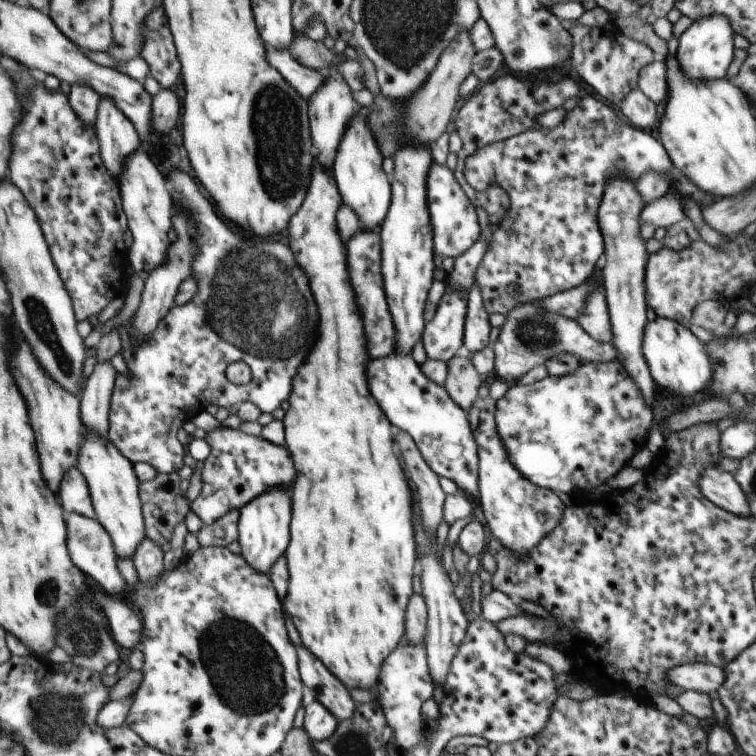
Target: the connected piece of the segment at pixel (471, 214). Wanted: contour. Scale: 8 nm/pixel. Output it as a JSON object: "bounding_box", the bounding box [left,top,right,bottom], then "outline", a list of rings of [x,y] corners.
{"bounding_box":[427,164,479,258],"outline":[[[431,164],[429,176],[427,176],[427,198],[429,198],[429,212],[431,212],[431,226],[435,232],[435,254],[445,258],[459,258],[465,250],[469,250],[479,236],[479,226],[477,226],[477,216],[471,200],[459,186],[455,174],[447,170],[445,166]]]}

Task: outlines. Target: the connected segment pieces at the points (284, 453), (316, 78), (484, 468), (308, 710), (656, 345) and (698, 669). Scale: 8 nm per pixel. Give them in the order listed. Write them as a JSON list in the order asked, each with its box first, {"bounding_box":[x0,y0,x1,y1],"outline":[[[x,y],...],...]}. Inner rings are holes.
[{"bounding_box":[193,428,297,526],"outline":[[[221,428],[215,432],[209,432],[205,436],[207,444],[211,446],[211,456],[203,462],[203,490],[199,498],[193,502],[193,514],[197,514],[203,522],[203,526],[213,526],[219,520],[223,520],[231,510],[243,510],[255,498],[267,494],[275,486],[281,486],[285,490],[291,490],[297,470],[293,464],[293,458],[287,450],[287,446],[277,446],[269,442],[267,438],[251,436],[247,432]]]},{"bounding_box":[267,48,325,98],"outline":[[[269,48],[267,60],[299,90],[299,94],[303,94],[303,98],[309,98],[325,80],[321,76],[321,72],[299,64],[297,58],[293,56],[291,48],[287,48],[287,50],[271,50]]]},{"bounding_box":[467,398,565,556],"outline":[[[477,398],[467,410],[473,436],[479,446],[479,498],[475,502],[477,516],[491,526],[493,538],[499,538],[505,548],[513,550],[517,556],[533,552],[541,538],[545,538],[553,528],[559,526],[563,518],[565,504],[555,496],[553,490],[535,486],[511,464],[507,450],[495,428],[497,402],[487,398]]]},{"bounding_box":[303,690,339,742],"outline":[[[305,690],[303,694],[303,706],[305,706],[305,720],[303,720],[303,730],[309,734],[311,742],[323,742],[335,734],[339,720],[321,704],[313,698],[313,692]]]},{"bounding_box":[643,318,713,398],"outline":[[[655,318],[653,322],[647,322],[643,334],[643,358],[647,360],[651,378],[663,392],[669,392],[673,396],[695,398],[697,394],[703,394],[711,384],[713,366],[707,346],[699,344],[699,340],[689,332],[689,326],[675,320]]]},{"bounding_box":[667,664,725,696],"outline":[[[683,664],[667,672],[667,678],[673,686],[693,690],[699,694],[715,696],[719,686],[725,680],[725,670],[713,664]]]}]

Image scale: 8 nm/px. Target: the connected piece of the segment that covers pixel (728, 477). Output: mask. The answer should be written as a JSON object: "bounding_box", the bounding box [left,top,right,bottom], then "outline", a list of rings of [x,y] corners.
{"bounding_box":[699,468,751,518],"outline":[[[709,468],[699,478],[699,488],[715,506],[741,518],[751,516],[751,506],[733,474],[721,468]]]}

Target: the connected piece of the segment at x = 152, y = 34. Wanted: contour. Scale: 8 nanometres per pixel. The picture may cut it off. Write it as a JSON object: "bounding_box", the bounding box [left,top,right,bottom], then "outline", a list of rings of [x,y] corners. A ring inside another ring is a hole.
{"bounding_box":[141,8,181,90],"outline":[[[157,8],[147,18],[147,44],[141,58],[149,64],[151,76],[161,84],[163,90],[169,90],[181,78],[181,60],[169,28],[165,8]]]}

